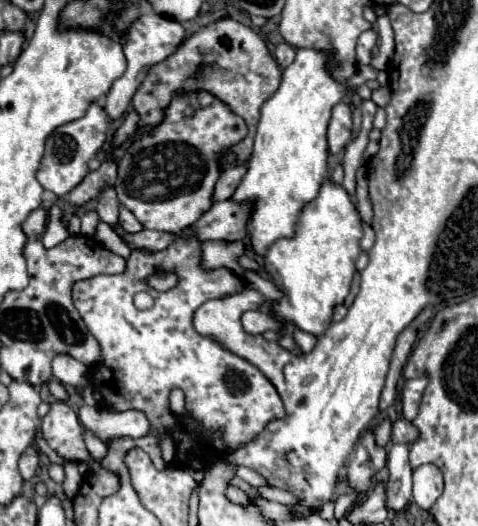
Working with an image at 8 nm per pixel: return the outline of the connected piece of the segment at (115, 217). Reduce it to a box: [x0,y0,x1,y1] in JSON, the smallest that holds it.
[97,188,119,228]

